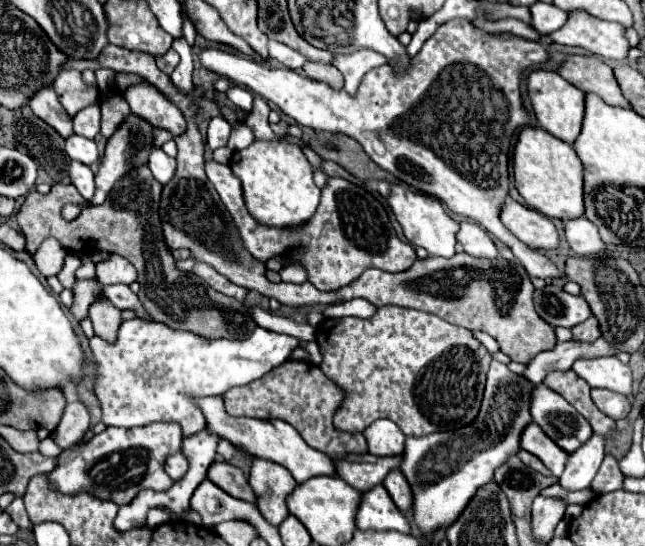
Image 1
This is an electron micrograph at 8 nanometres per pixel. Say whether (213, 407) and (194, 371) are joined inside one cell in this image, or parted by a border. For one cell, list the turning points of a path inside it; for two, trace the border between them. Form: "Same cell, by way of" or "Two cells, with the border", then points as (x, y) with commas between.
Two cells, with the border (206, 429), (205, 419), (202, 410), (200, 408), (197, 408), (197, 405), (194, 405), (193, 399), (194, 397), (209, 397), (222, 395)

